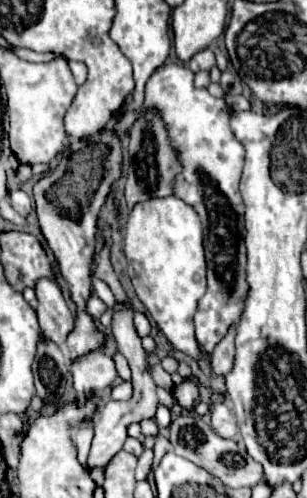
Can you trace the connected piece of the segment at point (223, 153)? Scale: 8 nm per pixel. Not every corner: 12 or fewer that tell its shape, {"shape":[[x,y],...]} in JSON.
{"shape":[[171,63],[147,81],[183,161],[175,197],[203,223],[207,359],[247,295],[245,149],[222,98]]}

